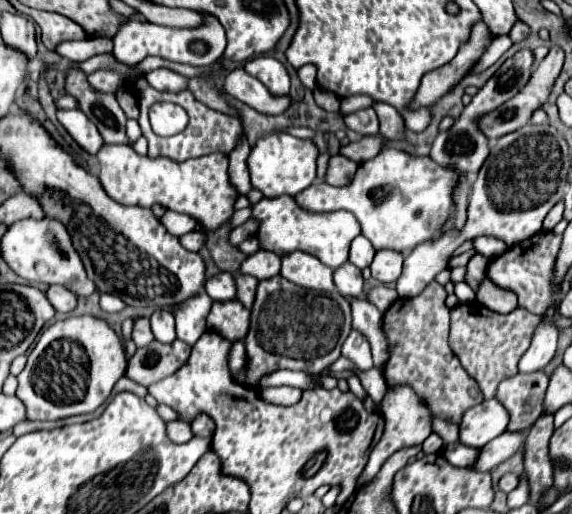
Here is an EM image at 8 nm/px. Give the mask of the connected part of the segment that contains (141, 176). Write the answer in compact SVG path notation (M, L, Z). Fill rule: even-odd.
M102 145L96 159L100 165L100 183L116 203L136 207L152 207L154 203L160 203L164 209L194 217L206 227L206 231L228 223L234 213L232 205L238 193L228 181L228 155L224 153L176 163L166 157L140 157L130 145Z

